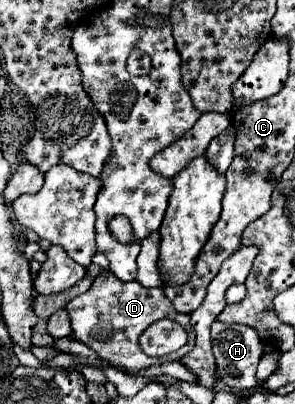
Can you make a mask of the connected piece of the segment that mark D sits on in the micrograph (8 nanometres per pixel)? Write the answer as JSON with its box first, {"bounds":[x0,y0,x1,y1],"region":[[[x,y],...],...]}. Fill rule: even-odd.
{"bounds":[65,272,195,376],"region":[[[109,272],[103,274],[103,276],[97,276],[93,286],[85,294],[75,296],[65,306],[65,310],[71,318],[71,330],[73,330],[75,340],[87,344],[101,358],[125,368],[128,374],[130,371],[130,374],[134,376],[138,376],[139,370],[143,370],[143,368],[171,360],[171,356],[165,356],[165,358],[159,360],[159,358],[151,358],[151,356],[141,352],[139,336],[147,326],[151,326],[151,322],[157,322],[161,318],[173,318],[187,330],[189,342],[187,342],[185,348],[181,348],[181,356],[185,352],[189,352],[195,344],[195,332],[193,332],[193,326],[191,326],[191,316],[175,312],[173,304],[163,294],[163,288],[143,288],[135,280],[129,282],[129,284],[121,284],[121,280],[117,280]]]}

